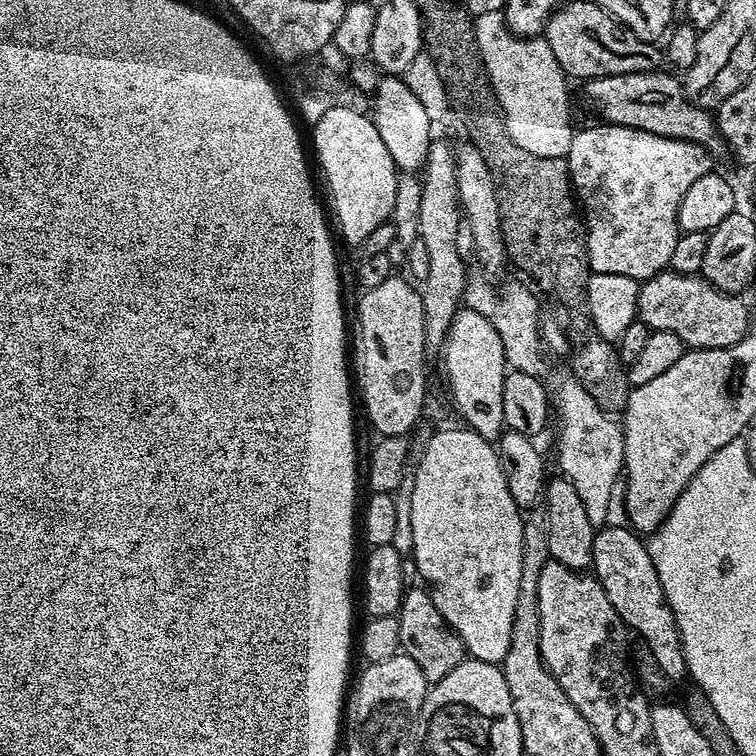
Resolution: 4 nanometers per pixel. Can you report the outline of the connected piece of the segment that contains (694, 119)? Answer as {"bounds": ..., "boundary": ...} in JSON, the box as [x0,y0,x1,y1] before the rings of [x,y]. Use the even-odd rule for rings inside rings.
{"bounds":[583,71,726,157],"boundary":[[[671,71],[635,72],[599,76],[597,80],[583,85],[588,100],[601,121],[618,126],[641,128],[662,138],[678,138],[702,145],[713,157],[725,155],[726,149],[720,133],[716,130],[713,113],[707,107],[691,104],[688,93],[681,81],[671,76]]]}

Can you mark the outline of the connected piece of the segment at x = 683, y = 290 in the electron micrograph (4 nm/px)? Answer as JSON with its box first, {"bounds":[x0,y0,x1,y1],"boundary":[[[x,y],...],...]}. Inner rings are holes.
{"bounds":[637,270,750,349],"boundary":[[[665,270],[659,272],[657,276],[651,276],[650,279],[639,285],[637,313],[639,319],[643,320],[651,331],[666,330],[670,334],[678,334],[678,338],[682,338],[682,342],[689,349],[729,348],[740,341],[748,332],[750,323],[748,308],[740,299],[739,295],[720,292],[711,282],[704,279],[703,275],[684,276],[681,272]]]}

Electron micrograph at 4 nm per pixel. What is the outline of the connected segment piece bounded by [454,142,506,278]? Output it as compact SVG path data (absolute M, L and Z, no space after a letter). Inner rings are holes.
M461 142L460 145L457 143L454 148L454 159L460 211L463 219L470 222L470 234L474 234L474 256L475 259L480 259L481 266L487 272L485 275L492 278L492 275L496 276L506 268L494 178L490 174L490 166L486 166L486 158L482 158L482 154L478 154L476 147L470 143Z

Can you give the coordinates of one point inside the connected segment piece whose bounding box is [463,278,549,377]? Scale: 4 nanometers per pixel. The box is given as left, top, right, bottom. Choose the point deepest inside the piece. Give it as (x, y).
(513, 312)

